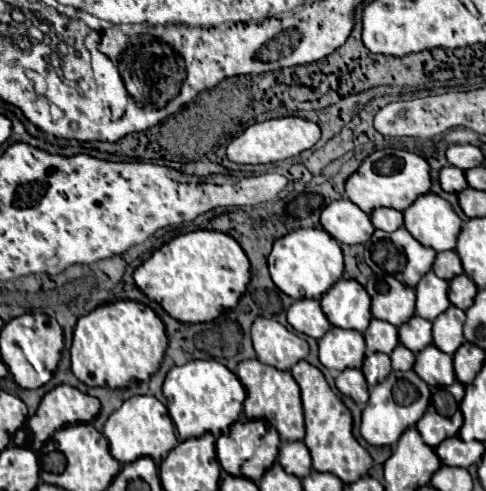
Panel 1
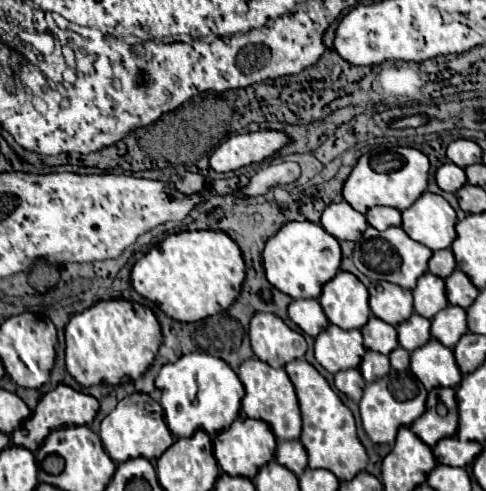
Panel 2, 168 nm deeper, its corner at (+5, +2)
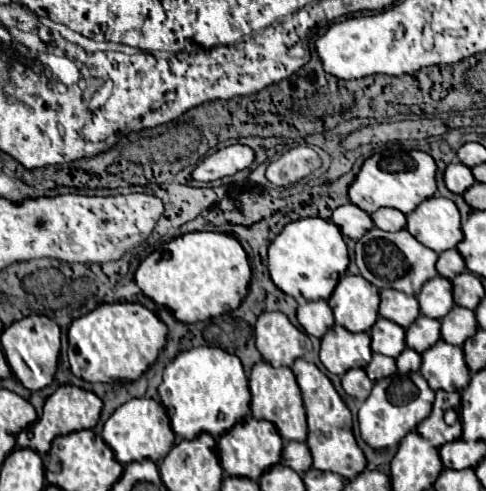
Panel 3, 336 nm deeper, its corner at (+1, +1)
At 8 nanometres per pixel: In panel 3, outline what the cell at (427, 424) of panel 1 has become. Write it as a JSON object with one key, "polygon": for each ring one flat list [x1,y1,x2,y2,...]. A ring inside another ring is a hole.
{"polygon":[[439,397,435,401,435,405,433,405,433,413,417,425,417,433,423,435,433,447,441,447,441,445,445,445,449,441,461,439,461,423,457,421,451,427,451,425,447,425,443,421,443,413,447,409,447,401,449,401,447,397],[443,399,445,399,445,405,443,405]]}

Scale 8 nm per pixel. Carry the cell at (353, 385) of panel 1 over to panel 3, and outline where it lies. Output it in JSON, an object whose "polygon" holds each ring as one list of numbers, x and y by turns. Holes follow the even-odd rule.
{"polygon":[[349,369,343,377,341,377,341,385,345,389,347,395,359,399,359,401,365,401,371,393,371,379,367,377,367,373,363,369]]}

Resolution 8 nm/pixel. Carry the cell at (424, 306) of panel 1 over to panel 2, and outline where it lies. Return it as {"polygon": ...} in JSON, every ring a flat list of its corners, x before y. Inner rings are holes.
{"polygon":[[427,272,417,280,417,286,413,290,413,298,415,298,415,312,425,316,425,318,433,318,439,310,443,310,449,302,445,296,445,282,443,278]]}

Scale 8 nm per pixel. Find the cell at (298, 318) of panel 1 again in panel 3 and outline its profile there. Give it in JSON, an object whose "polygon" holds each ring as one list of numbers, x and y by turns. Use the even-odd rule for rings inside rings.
{"polygon":[[307,301,297,309,297,321,305,333,313,337,323,337,333,327,333,311,327,301]]}

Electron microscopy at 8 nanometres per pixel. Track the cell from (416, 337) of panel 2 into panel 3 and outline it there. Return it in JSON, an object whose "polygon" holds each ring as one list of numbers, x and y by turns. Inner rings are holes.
{"polygon":[[419,315,417,321,405,329,405,341,407,341,407,347,415,349,417,353,423,353,427,351,431,345,435,345,441,337,439,333,439,321,437,319,431,319,431,317,425,317,425,315]]}

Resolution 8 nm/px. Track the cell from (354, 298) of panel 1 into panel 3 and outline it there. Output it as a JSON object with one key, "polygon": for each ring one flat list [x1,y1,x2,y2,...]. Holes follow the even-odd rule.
{"polygon":[[345,273,327,303,333,309,335,323,353,333,369,331,377,321,379,289,361,275]]}

